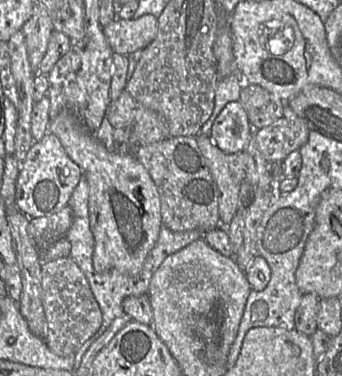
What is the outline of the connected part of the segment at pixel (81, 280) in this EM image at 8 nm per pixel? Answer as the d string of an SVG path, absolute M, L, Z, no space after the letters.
M68 256L41 267L41 296L47 321L45 342L58 356L76 354L102 323L102 312L89 282L77 264Z

